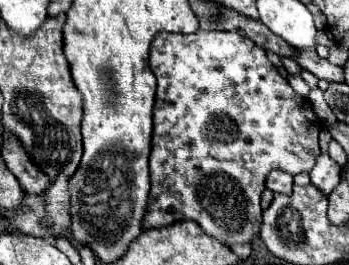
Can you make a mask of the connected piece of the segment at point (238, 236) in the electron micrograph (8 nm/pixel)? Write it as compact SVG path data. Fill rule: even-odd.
M197 30L193 34L171 34L171 32L159 32L151 42L151 58L149 66L157 78L157 96L155 96L155 108L153 108L153 138L151 138L151 156L149 156L149 170L151 170L151 192L147 202L147 212L143 218L143 230L149 228L161 228L169 226L171 222L179 220L195 220L209 236L217 238L219 242L233 246L241 242L251 242L261 228L261 192L265 188L265 176L271 170L285 170L287 174L295 176L301 172L309 172L320 155L319 133L323 128L323 122L317 118L307 98L299 96L287 80L277 72L277 68L269 62L265 50L261 50L257 44L253 44L249 38L237 34L237 32L219 32L219 30Z

